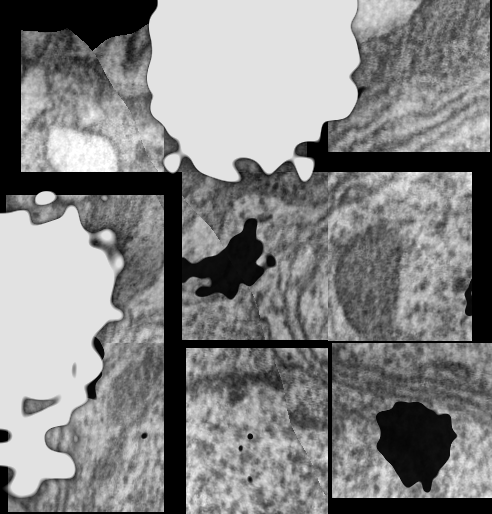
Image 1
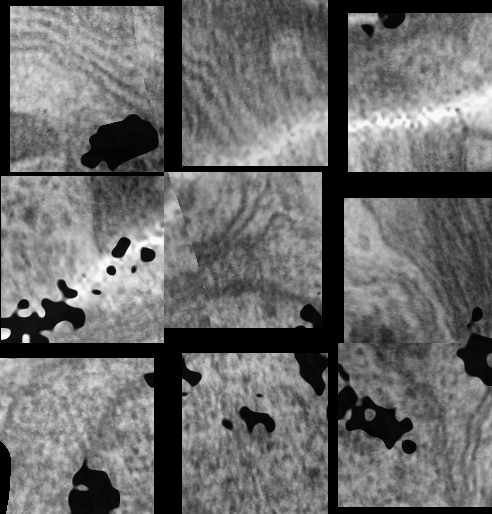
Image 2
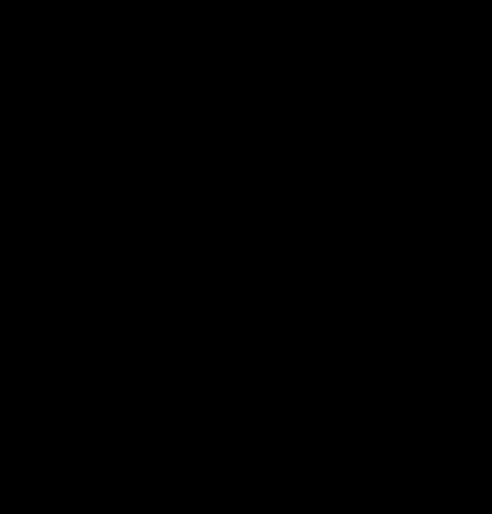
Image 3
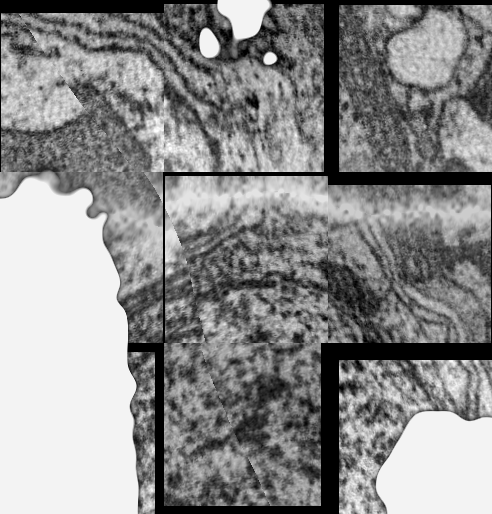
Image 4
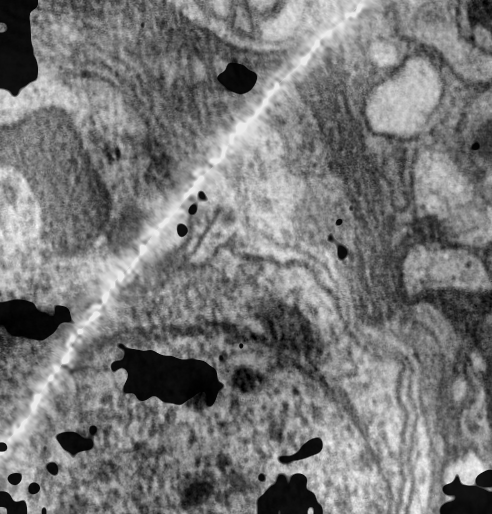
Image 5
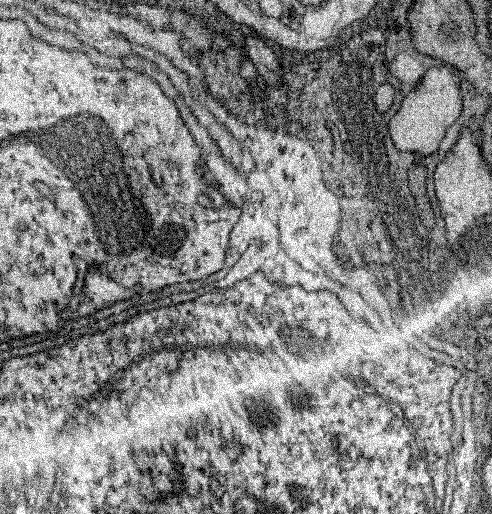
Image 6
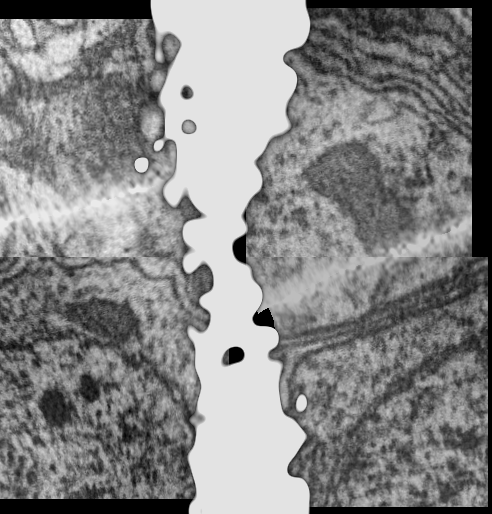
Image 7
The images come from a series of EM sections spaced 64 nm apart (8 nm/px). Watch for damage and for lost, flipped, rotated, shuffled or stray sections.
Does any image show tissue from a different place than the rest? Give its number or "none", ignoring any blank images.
none

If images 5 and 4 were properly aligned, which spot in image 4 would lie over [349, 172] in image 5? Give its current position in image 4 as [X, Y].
[375, 123]

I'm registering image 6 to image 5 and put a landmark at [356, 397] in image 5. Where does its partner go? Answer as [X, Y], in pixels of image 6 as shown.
[409, 405]

